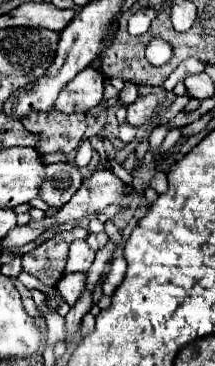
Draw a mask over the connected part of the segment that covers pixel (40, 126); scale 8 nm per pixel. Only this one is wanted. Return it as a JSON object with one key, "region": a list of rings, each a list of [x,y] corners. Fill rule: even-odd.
{"region":[[[52,109],[44,113],[32,113],[30,117],[22,119],[22,123],[26,125],[28,131],[40,135],[36,149],[42,155],[56,153],[56,151],[64,151],[70,155],[84,137],[86,131],[84,119],[86,119],[84,113],[66,115]]]}

